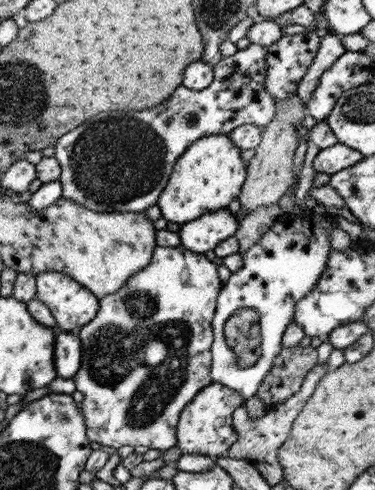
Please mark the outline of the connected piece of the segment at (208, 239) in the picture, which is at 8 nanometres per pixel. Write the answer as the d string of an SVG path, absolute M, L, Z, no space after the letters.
M228 208L204 213L201 217L180 227L180 245L192 252L205 254L214 249L221 241L234 236L240 223L238 217Z

